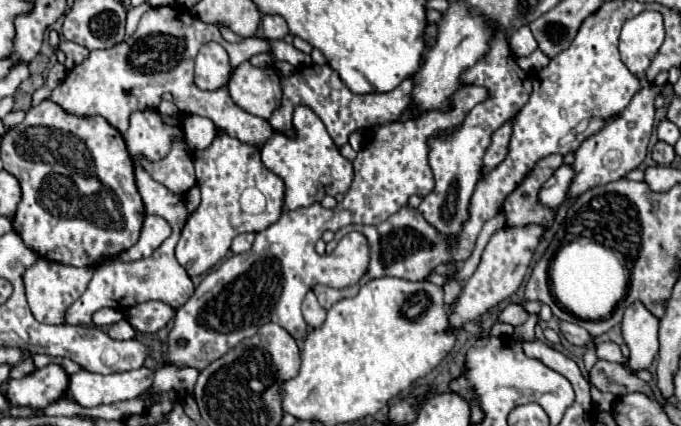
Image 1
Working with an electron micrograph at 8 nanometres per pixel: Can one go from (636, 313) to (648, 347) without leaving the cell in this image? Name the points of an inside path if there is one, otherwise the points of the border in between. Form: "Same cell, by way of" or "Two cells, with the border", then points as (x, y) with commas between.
Same cell, by way of (637, 330)

